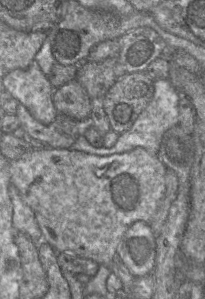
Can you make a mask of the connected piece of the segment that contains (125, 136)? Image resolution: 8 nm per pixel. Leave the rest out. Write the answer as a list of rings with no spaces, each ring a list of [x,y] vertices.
[[[168,79],[154,80],[154,95],[150,103],[138,116],[129,130],[120,134],[117,142],[110,148],[94,147],[86,137],[81,134],[70,147],[73,150],[84,151],[89,154],[106,156],[131,151],[136,147],[145,148],[149,153],[157,155],[163,134],[175,125],[178,125],[178,103],[180,93],[172,86]]]

